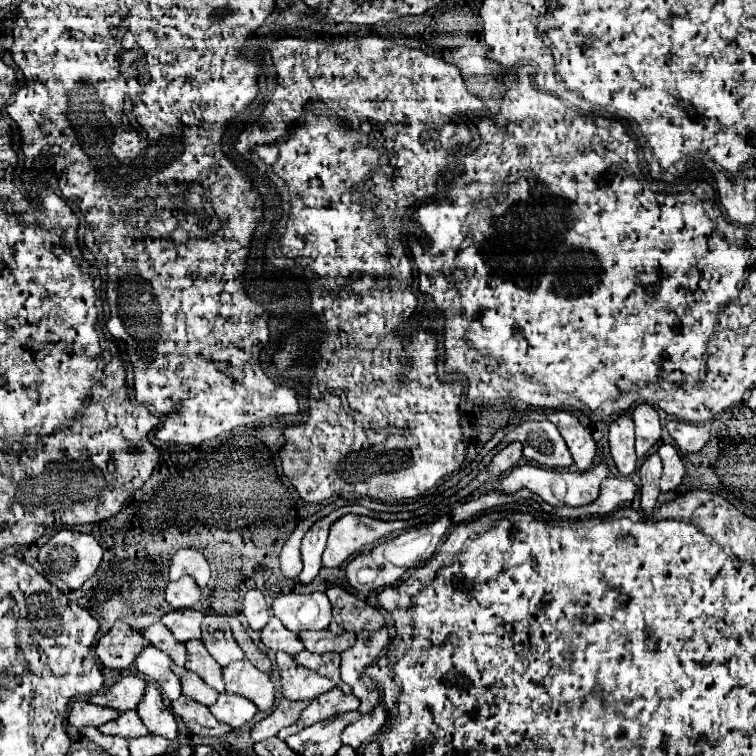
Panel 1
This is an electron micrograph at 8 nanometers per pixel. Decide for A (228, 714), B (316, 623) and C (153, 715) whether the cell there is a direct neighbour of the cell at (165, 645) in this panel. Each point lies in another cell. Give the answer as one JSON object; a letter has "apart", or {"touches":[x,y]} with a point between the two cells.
{"A":"apart","B":"apart","C":"apart"}

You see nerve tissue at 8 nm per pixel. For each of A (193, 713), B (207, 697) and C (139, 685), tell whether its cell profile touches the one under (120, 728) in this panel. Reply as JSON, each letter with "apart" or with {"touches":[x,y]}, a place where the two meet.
{"A":"apart","B":"apart","C":{"touches":[127,709]}}

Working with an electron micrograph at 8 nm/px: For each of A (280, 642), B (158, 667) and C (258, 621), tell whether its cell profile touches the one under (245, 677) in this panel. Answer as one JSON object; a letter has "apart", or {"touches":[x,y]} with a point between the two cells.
{"A":"apart","B":"apart","C":"apart"}

